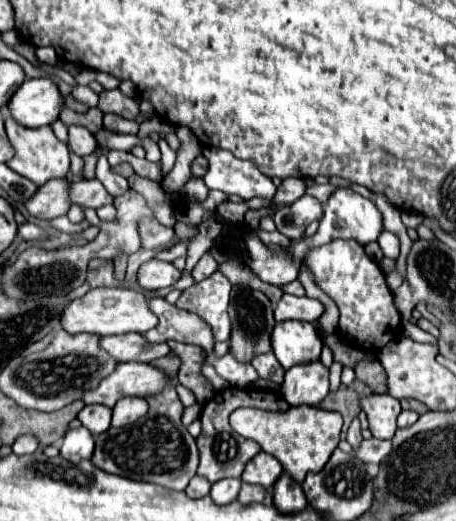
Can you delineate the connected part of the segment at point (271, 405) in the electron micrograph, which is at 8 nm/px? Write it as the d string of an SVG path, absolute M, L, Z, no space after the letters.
M228 387L224 391L218 391L204 407L202 407L202 433L196 439L198 449L200 449L200 465L198 465L198 475L206 477L210 483L216 483L226 477L240 477L246 463L260 451L260 445L252 439L244 439L242 435L234 433L234 429L228 423L228 415L238 409L238 407L256 407L256 409L266 409L266 411L286 411L288 405L284 397L278 391L268 391L268 389L238 389L238 387Z

